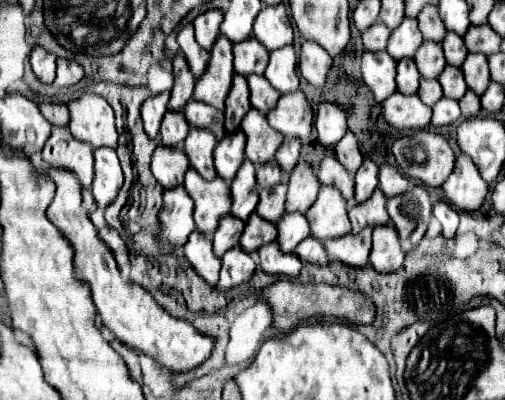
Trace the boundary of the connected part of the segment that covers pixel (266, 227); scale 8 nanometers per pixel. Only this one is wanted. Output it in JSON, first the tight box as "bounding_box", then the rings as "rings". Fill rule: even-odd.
{"bounding_box":[239,213,277,253],"rings":[[[251,213],[249,219],[245,221],[245,231],[239,239],[239,245],[243,247],[243,251],[251,253],[255,249],[259,249],[265,243],[271,243],[277,239],[277,227],[265,219],[261,219],[257,213]]]}

